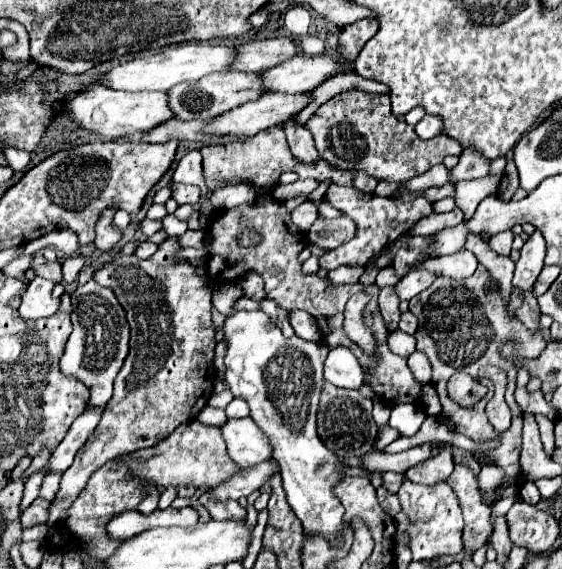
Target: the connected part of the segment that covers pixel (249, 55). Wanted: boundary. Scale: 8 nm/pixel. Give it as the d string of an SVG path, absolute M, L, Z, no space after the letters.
M286 37L252 39L236 45L234 49L238 49L238 57L234 57L234 65L230 67L230 71L244 73L258 73L258 67L268 69L296 55L296 45Z

